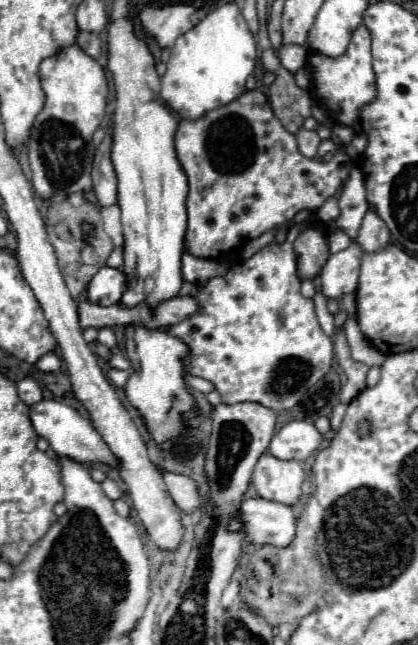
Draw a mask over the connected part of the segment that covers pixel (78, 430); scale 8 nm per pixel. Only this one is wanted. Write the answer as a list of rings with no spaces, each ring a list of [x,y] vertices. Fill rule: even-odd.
[[[44,398],[44,400],[30,406],[30,420],[32,420],[32,426],[34,426],[36,434],[46,438],[50,442],[50,448],[58,456],[74,456],[74,460],[82,460],[82,464],[104,462],[104,464],[116,466],[116,458],[106,448],[102,436],[96,432],[96,428],[92,426],[90,420],[80,416],[78,410],[66,406],[66,404],[58,402],[58,400],[52,400],[52,398],[46,400]]]

